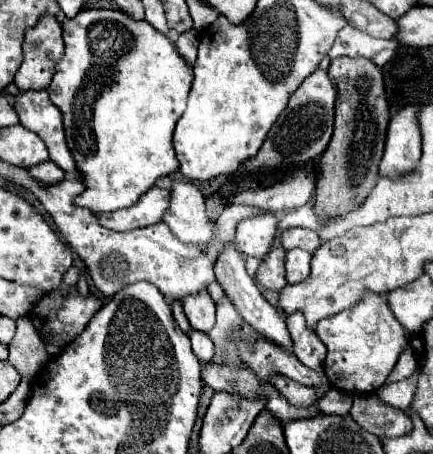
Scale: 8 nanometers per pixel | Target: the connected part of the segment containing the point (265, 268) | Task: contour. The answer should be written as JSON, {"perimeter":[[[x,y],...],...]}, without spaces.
{"perimeter":[[[273,248],[265,256],[265,260],[259,264],[259,268],[255,272],[255,278],[261,286],[281,292],[287,284],[287,280],[285,280],[285,250],[283,248]]]}

